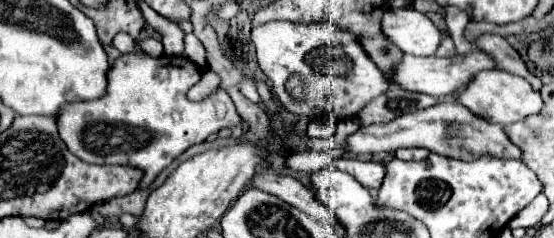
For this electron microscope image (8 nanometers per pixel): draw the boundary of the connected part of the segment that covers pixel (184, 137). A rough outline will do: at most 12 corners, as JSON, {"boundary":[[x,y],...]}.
{"boundary":[[121,56],[109,94],[57,116],[89,164],[145,170],[243,122],[185,56]]}

